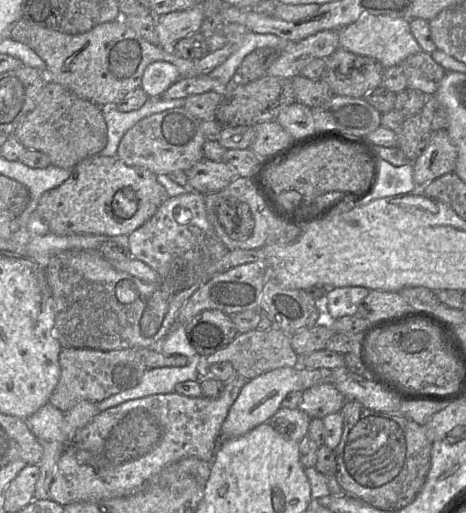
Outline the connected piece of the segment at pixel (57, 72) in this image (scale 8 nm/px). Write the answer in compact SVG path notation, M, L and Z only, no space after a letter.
M120 18L80 34L68 34L58 29L30 28L26 45L45 62L47 81L58 83L100 107L115 107L130 92L140 87L145 68L156 61L175 65L180 78L197 76L197 60L183 59L170 48L146 41Z

